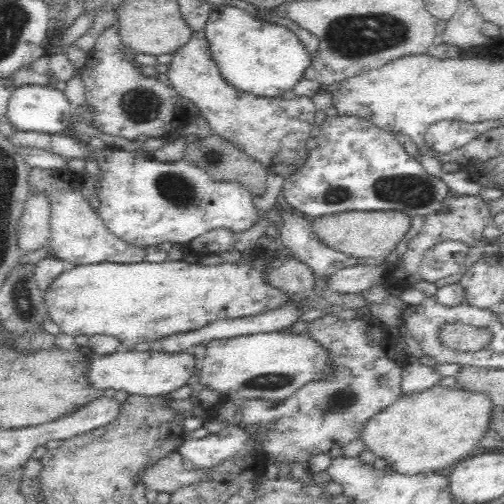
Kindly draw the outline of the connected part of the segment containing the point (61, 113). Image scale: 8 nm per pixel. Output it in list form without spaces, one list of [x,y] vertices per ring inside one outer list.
[[[39,85],[16,87],[5,109],[5,116],[14,128],[43,133],[61,133],[70,127],[72,113],[73,109],[62,92],[55,89],[54,86],[44,87]]]

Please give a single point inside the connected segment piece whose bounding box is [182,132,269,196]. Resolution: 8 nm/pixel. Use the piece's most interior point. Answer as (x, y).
(222, 160)

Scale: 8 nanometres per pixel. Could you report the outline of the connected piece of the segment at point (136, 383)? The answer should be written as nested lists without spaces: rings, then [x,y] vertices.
[[[131,348],[122,349],[114,354],[96,356],[90,368],[90,381],[104,390],[114,388],[125,390],[129,394],[146,396],[170,395],[170,392],[190,384],[196,376],[200,376],[201,365],[192,352],[164,352],[152,349],[136,352]]]

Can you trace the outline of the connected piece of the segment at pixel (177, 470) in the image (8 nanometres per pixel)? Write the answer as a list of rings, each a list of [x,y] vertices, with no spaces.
[[[178,451],[146,467],[140,482],[150,491],[173,493],[178,487],[192,484],[201,469],[187,470],[182,465],[183,457]]]

